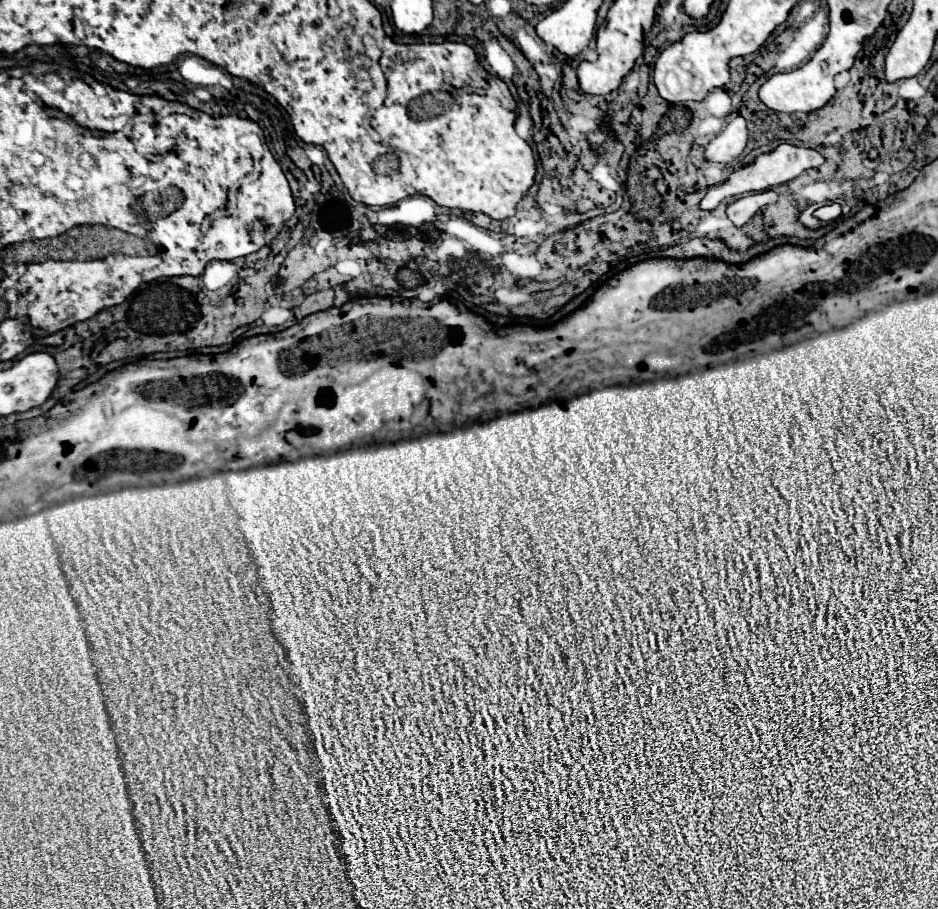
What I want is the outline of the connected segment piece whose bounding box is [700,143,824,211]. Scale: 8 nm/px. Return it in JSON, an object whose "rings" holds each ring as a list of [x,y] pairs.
{"rings":[[[782,143],[772,151],[760,153],[754,157],[752,163],[744,165],[742,169],[734,171],[722,185],[712,185],[708,187],[704,199],[700,201],[700,209],[716,209],[720,201],[724,201],[726,197],[732,195],[742,195],[742,193],[752,193],[752,191],[764,191],[770,189],[770,185],[774,185],[774,181],[790,181],[790,177],[794,177],[794,173],[798,173],[798,161],[802,161],[802,165],[814,165],[820,167],[824,163],[824,157],[816,151],[816,149],[808,149],[808,147],[796,147],[792,143]]]}

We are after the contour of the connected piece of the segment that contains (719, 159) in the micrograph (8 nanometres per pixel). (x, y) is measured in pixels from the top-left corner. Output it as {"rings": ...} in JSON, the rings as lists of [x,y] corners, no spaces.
{"rings":[[[736,117],[708,143],[706,155],[716,163],[730,165],[740,155],[744,155],[746,141],[748,141],[746,120],[743,117]]]}

